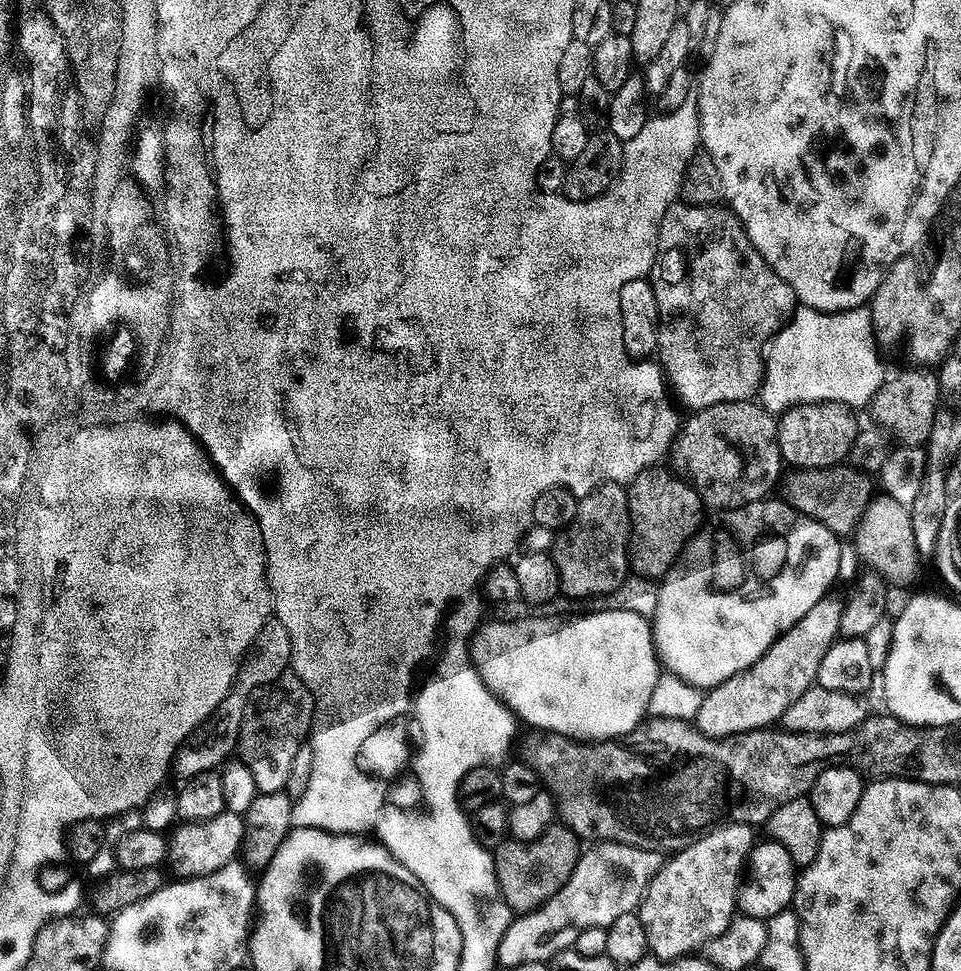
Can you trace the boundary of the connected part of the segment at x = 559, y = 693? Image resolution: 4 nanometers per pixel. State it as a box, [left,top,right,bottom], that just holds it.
[470,606,662,742]

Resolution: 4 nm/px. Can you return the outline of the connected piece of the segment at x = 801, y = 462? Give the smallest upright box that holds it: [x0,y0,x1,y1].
[776,404,858,470]

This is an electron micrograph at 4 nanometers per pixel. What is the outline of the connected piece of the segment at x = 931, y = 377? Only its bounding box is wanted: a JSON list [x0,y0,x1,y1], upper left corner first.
[870,366,940,446]

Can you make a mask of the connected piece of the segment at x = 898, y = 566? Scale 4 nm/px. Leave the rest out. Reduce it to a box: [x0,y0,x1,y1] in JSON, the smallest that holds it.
[852,494,920,585]

